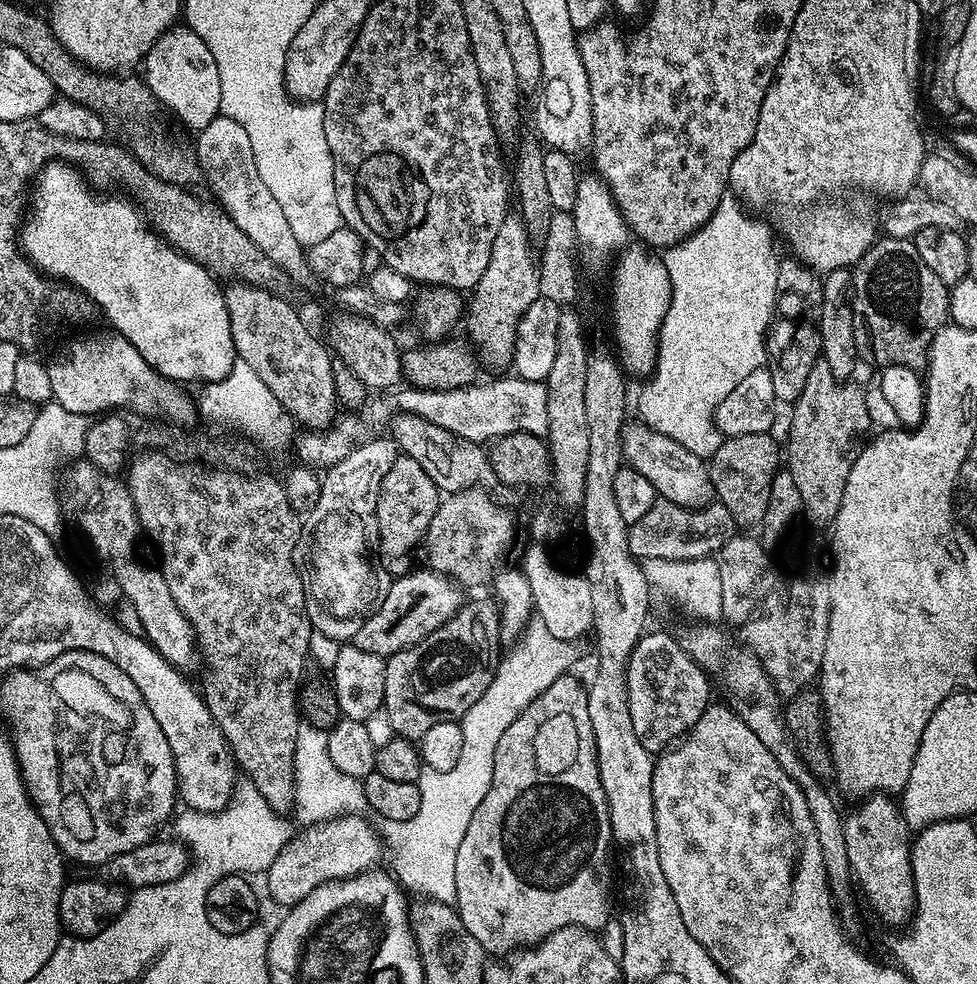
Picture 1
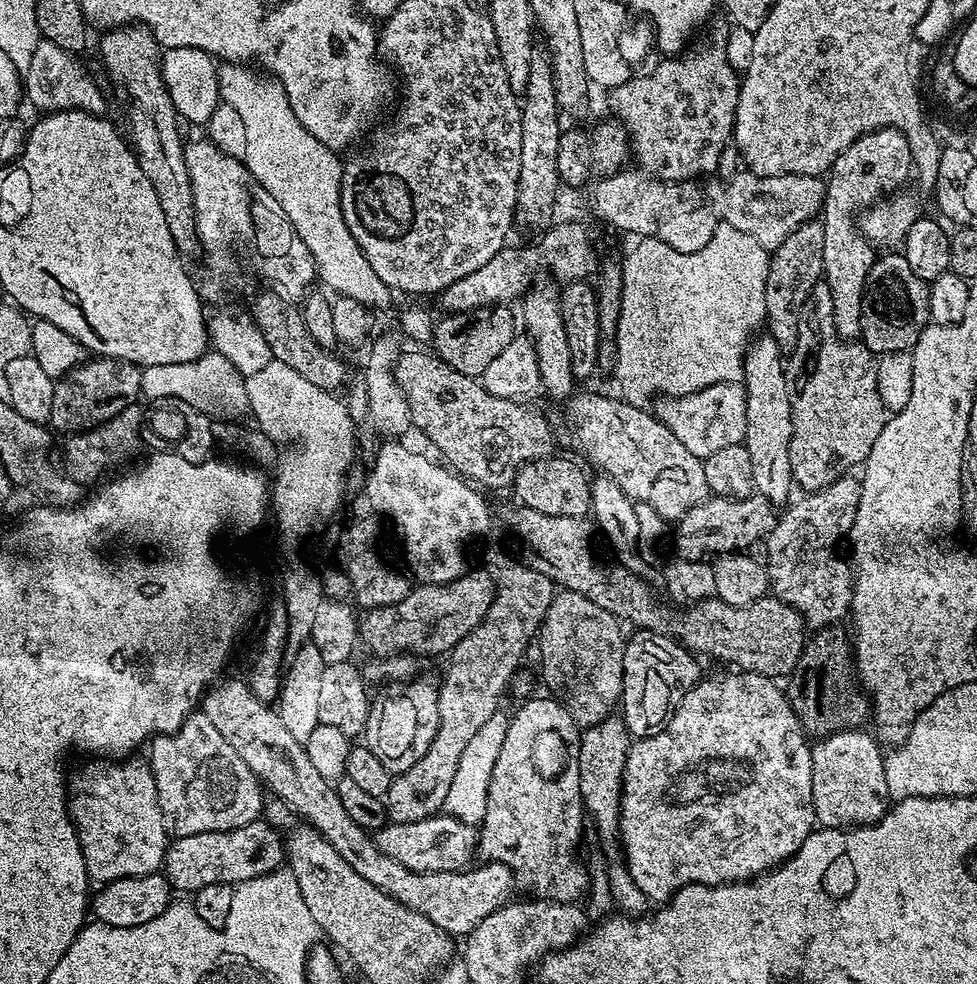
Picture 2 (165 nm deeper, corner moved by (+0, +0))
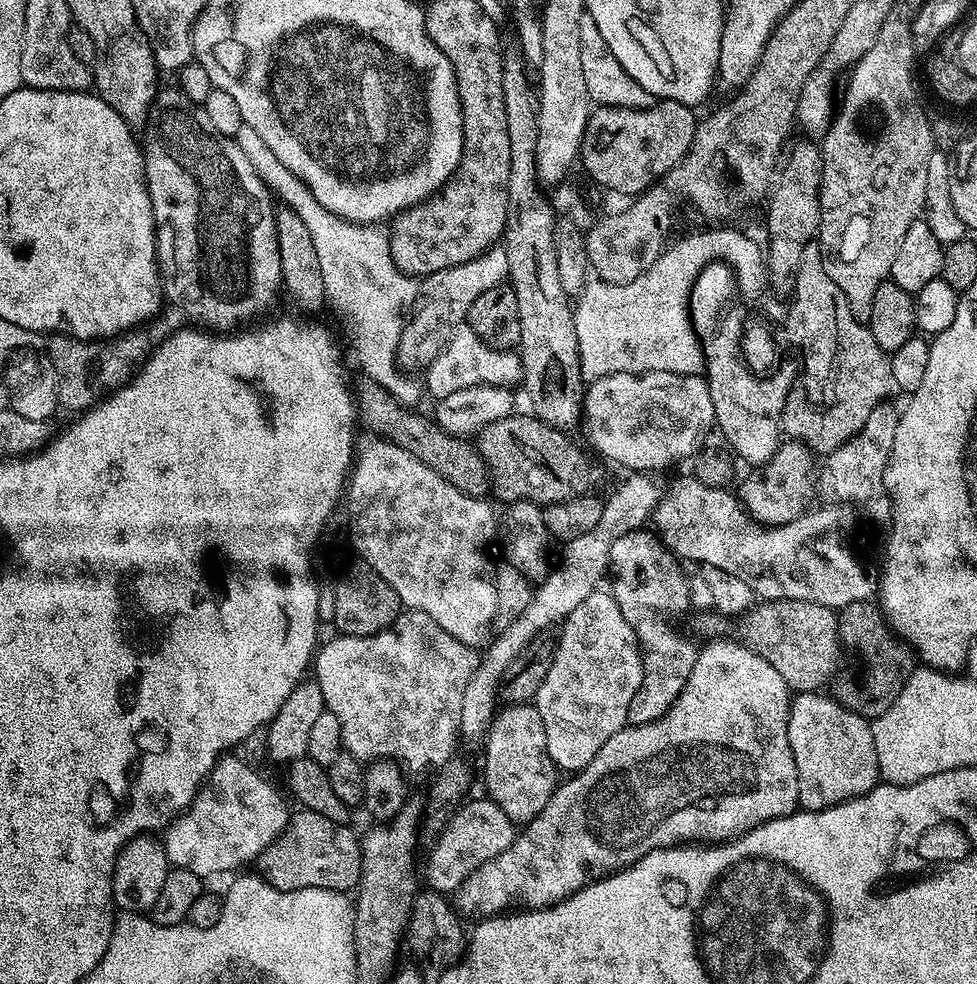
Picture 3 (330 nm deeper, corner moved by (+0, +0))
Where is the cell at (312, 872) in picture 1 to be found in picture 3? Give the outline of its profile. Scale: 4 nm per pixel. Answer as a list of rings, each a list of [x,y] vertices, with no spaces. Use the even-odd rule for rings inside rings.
[[[491,798],[483,799],[469,799],[461,803],[436,839],[436,845],[427,853],[427,887],[431,891],[455,894],[462,882],[466,882],[466,878],[474,874],[474,870],[478,870],[478,866],[490,862],[490,858],[498,858],[498,854],[502,854],[515,842],[517,825]]]

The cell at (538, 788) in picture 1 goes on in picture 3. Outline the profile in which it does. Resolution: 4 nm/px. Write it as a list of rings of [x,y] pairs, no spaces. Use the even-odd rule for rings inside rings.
[[[535,703],[501,707],[492,718],[482,748],[487,795],[513,822],[533,820],[558,787],[558,769],[546,750],[546,730]]]

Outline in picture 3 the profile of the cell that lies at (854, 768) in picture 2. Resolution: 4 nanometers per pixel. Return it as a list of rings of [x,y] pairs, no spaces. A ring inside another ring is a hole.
[[[797,692],[788,706],[788,737],[798,766],[798,798],[806,812],[821,812],[864,796],[881,783],[872,725],[831,695]]]

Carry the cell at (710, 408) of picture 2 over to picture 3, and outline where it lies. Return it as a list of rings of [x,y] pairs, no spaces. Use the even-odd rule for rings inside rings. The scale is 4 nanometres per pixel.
[[[619,372],[613,376],[603,376],[597,380],[591,381],[587,385],[584,394],[584,411],[582,413],[582,428],[588,431],[588,440],[605,456],[608,460],[613,460],[616,464],[621,464],[622,467],[628,468],[633,473],[646,472],[649,474],[655,473],[655,468],[668,468],[671,464],[676,464],[679,460],[687,461],[689,458],[695,457],[696,453],[701,448],[705,447],[707,438],[711,432],[717,427],[716,415],[714,414],[714,402],[710,399],[710,386],[707,379],[703,375],[683,376],[677,372]]]

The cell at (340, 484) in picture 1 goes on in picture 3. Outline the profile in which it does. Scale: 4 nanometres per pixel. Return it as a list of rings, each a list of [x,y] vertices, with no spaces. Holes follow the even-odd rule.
[[[503,246],[487,248],[480,256],[446,270],[423,277],[420,295],[402,330],[398,363],[405,370],[427,369],[448,345],[448,340],[467,321],[470,306],[478,294],[494,290],[494,286],[508,280],[508,258]]]

